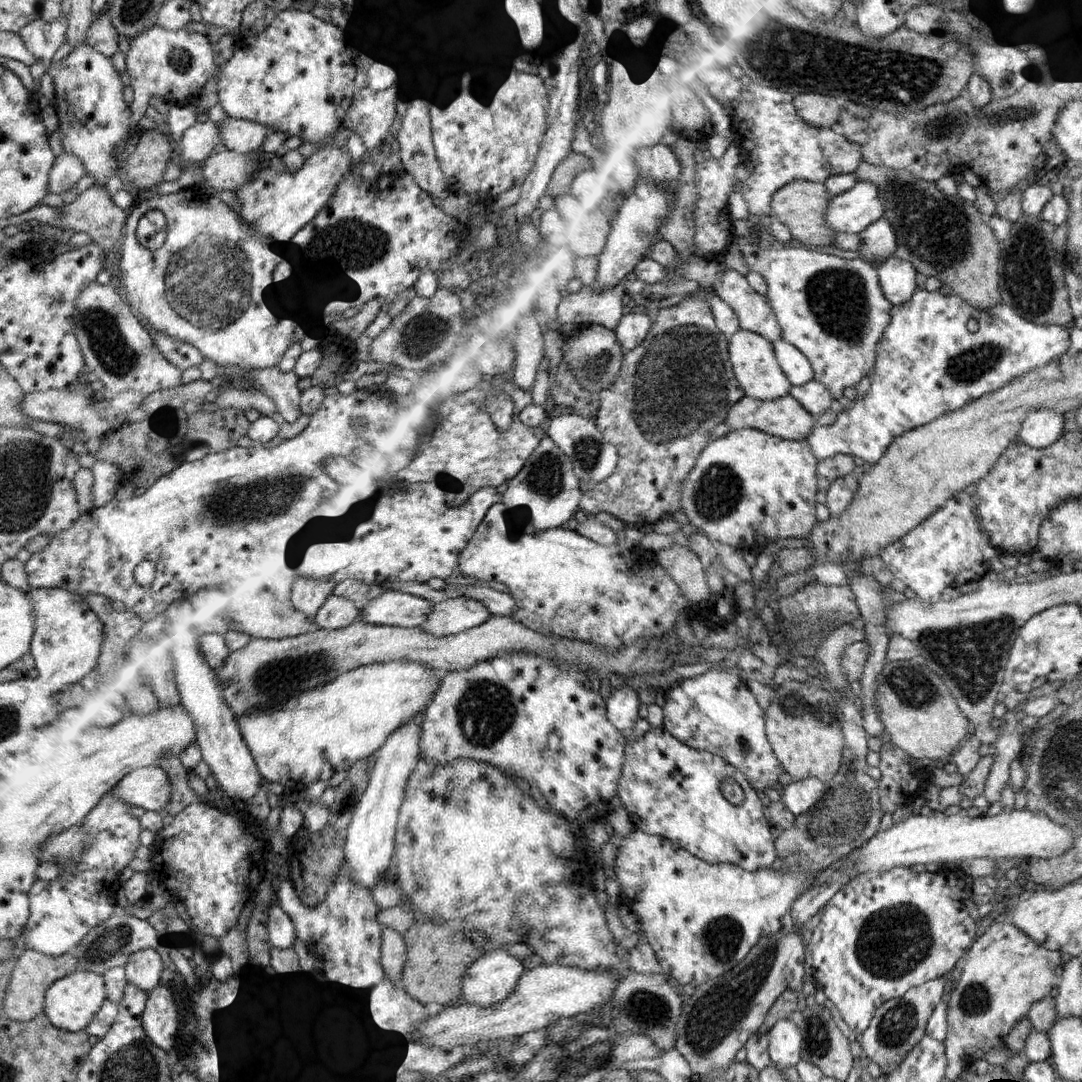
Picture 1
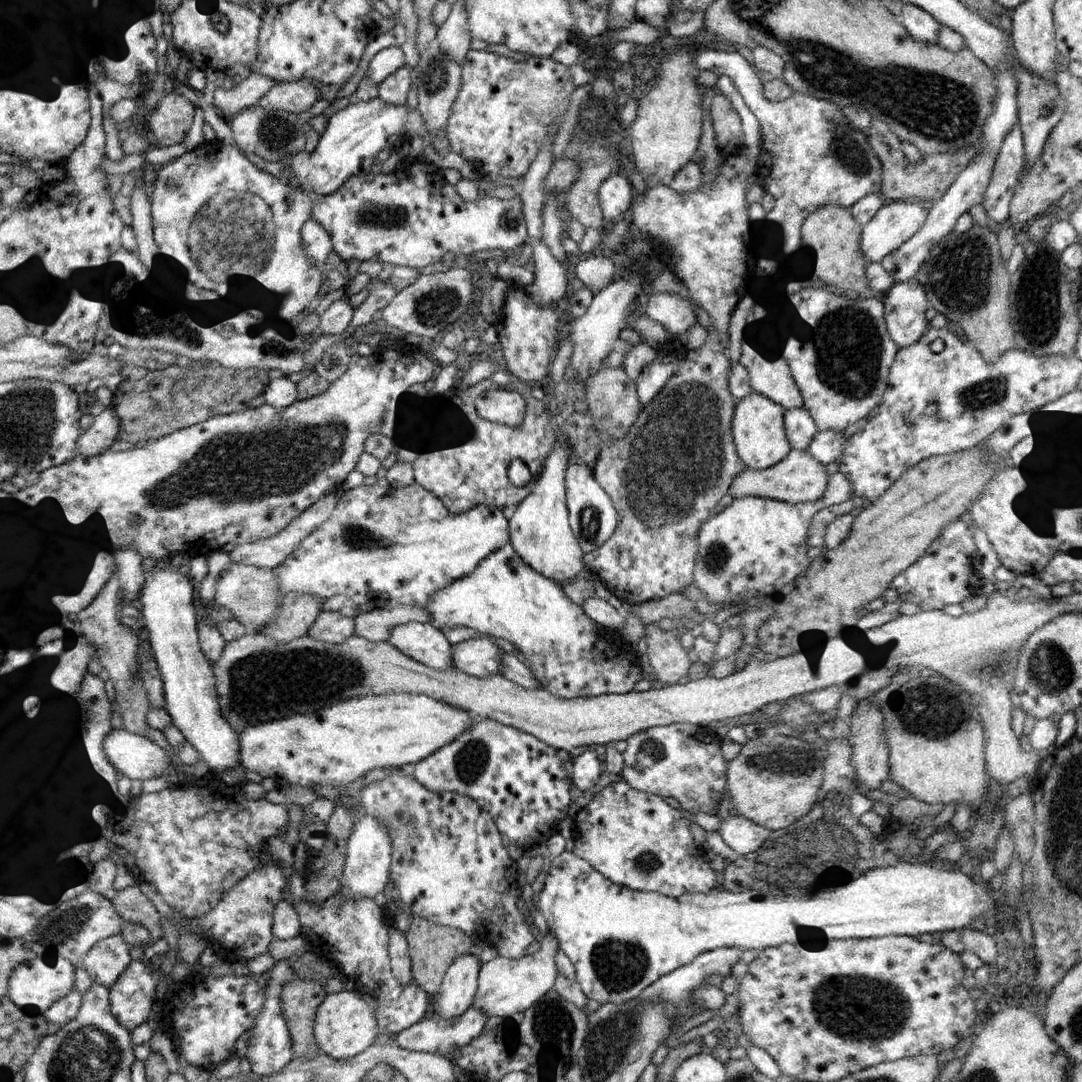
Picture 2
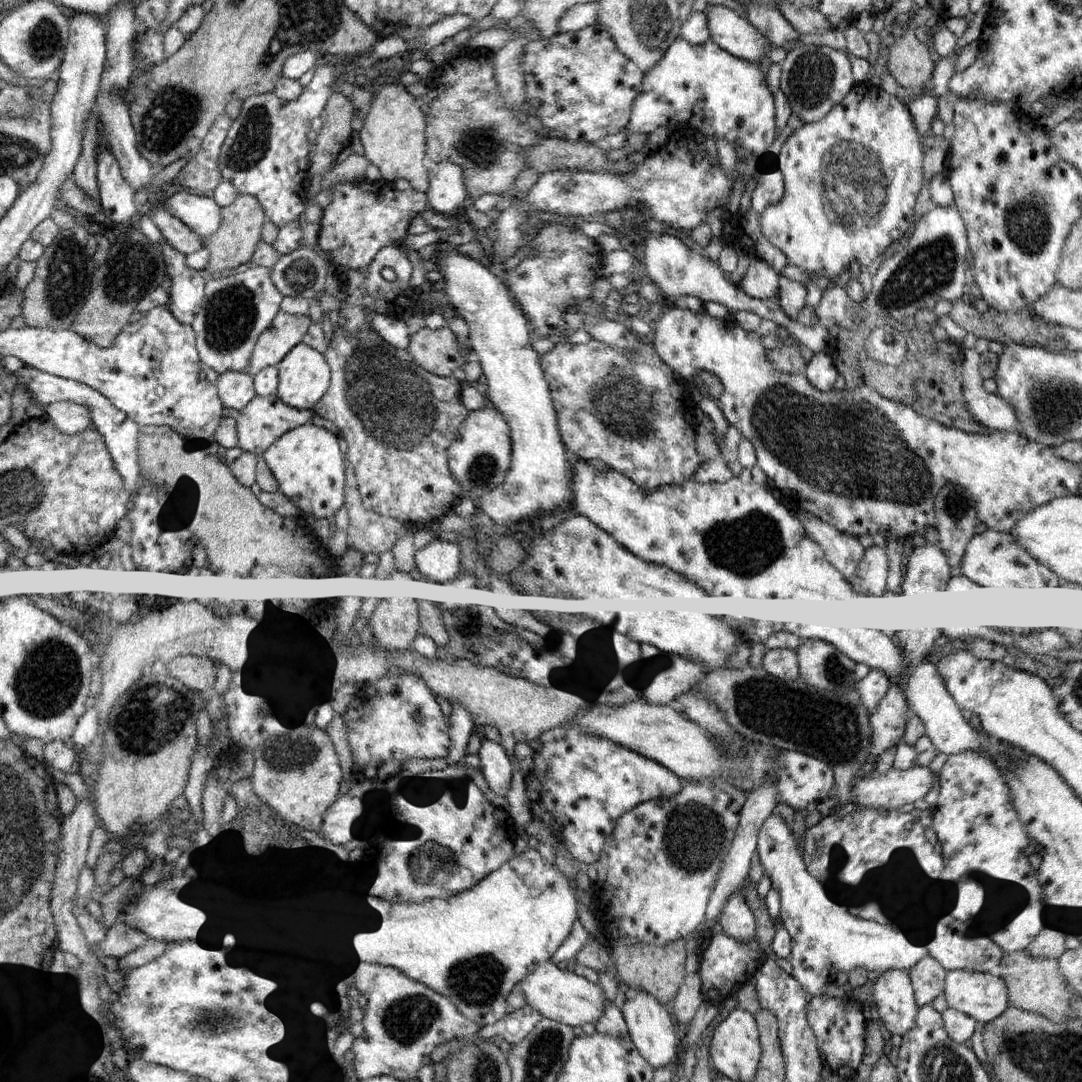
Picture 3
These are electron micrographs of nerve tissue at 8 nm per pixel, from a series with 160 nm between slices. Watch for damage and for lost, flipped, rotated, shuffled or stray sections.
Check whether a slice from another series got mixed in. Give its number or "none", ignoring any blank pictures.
none

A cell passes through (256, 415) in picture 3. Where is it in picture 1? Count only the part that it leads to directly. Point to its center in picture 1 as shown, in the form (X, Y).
(787, 420)

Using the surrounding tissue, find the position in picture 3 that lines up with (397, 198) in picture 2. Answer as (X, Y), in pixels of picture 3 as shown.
(694, 157)

